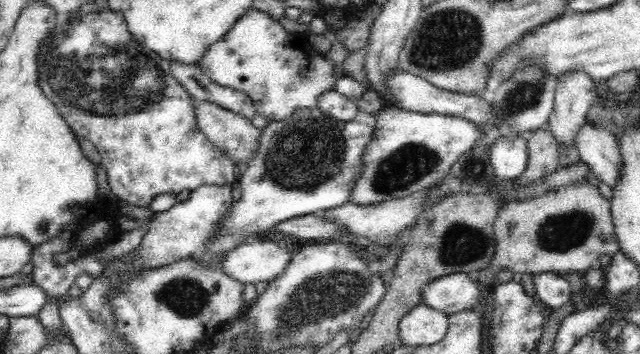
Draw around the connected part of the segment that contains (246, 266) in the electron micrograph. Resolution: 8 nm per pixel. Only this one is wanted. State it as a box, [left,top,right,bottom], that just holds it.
[220,239,291,284]

